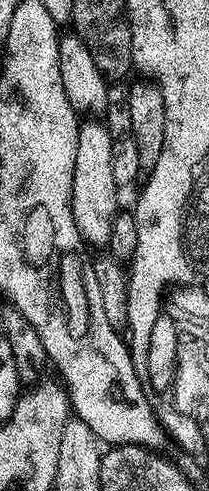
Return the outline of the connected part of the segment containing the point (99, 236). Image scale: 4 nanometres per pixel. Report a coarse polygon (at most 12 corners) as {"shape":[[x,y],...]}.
{"shape":[[77,127],[73,219],[104,247],[117,215],[114,135]]}

